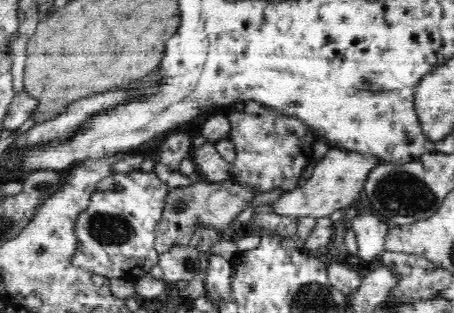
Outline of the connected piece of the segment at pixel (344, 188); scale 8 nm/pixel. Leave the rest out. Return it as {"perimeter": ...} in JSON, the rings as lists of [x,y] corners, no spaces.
{"perimeter":[[[330,148],[323,160],[316,161],[311,178],[297,188],[283,193],[280,198],[272,204],[272,211],[279,216],[313,216],[323,218],[333,214],[335,210],[347,208],[357,200],[371,169],[383,164],[382,160],[374,156],[367,156],[359,152],[351,152],[346,149]]]}

